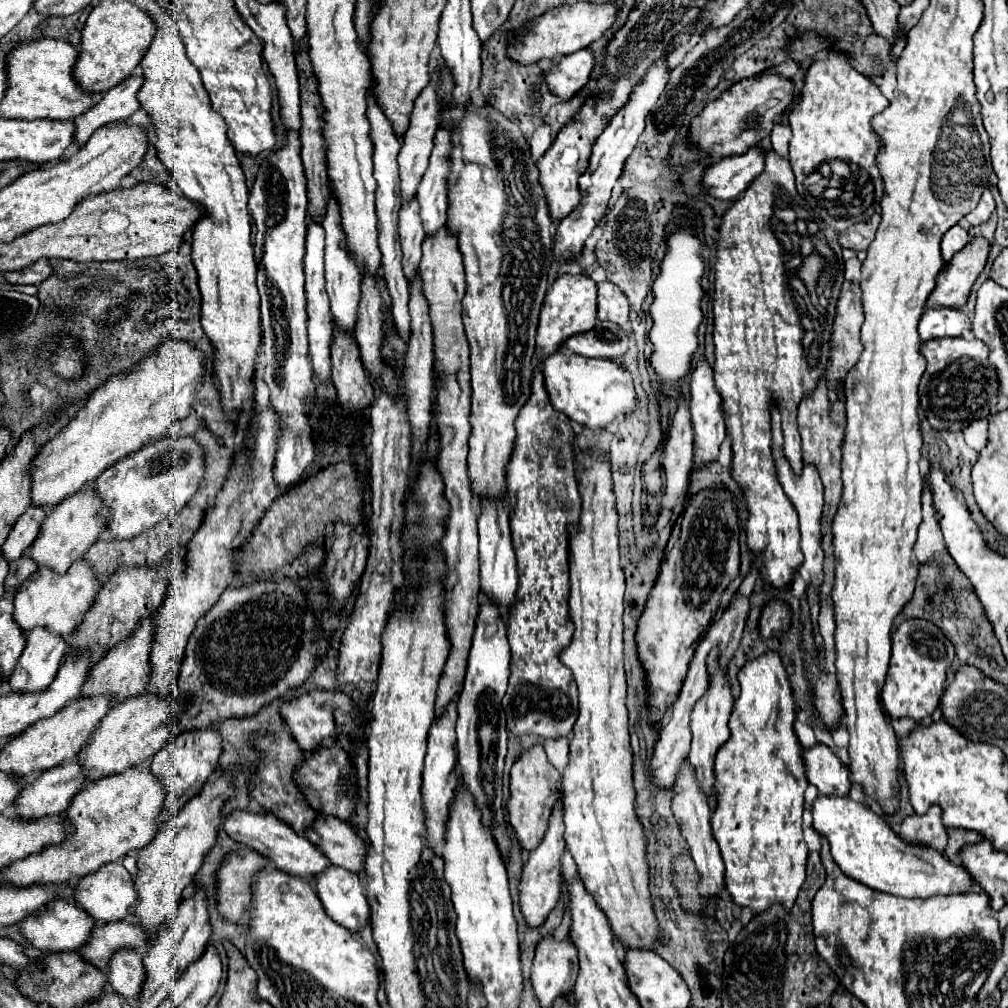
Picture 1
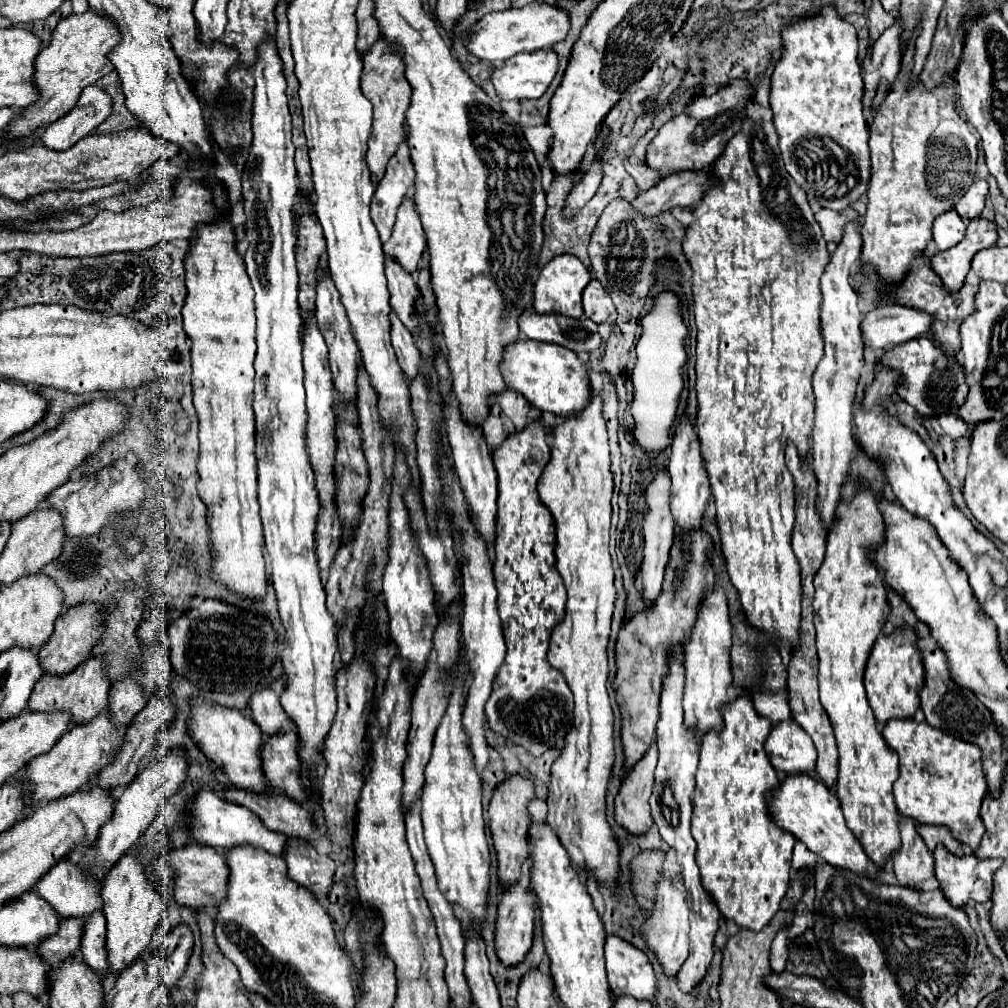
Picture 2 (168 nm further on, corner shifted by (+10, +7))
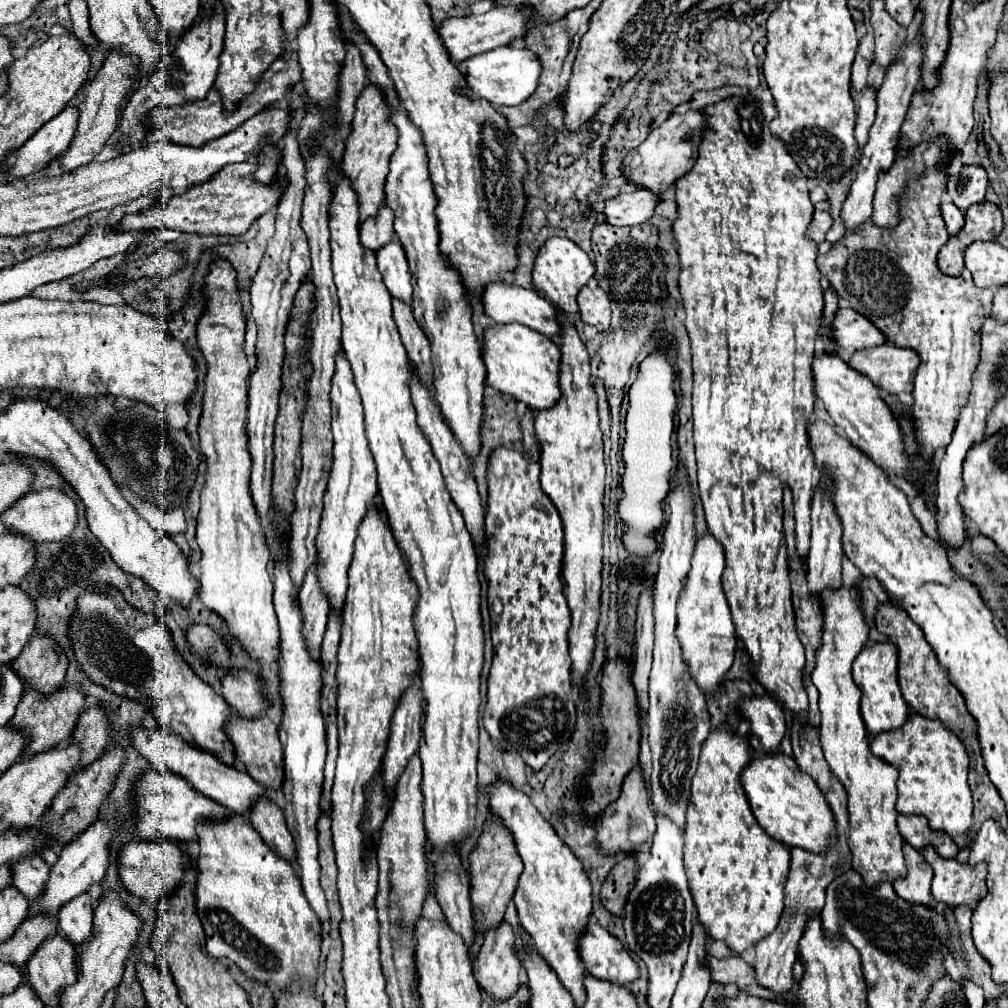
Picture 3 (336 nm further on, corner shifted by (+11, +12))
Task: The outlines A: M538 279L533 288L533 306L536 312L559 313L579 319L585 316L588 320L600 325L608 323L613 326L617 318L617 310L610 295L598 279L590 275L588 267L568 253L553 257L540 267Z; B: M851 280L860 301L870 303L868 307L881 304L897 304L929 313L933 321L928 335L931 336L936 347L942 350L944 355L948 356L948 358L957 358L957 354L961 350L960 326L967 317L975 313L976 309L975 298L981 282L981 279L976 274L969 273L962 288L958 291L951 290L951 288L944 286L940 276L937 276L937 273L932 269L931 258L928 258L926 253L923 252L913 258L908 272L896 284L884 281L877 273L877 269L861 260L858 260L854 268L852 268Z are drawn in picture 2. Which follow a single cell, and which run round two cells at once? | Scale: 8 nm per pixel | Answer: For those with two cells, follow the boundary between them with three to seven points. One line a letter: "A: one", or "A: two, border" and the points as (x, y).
A: two, border (593, 278), (582, 291), (583, 315)
B: one

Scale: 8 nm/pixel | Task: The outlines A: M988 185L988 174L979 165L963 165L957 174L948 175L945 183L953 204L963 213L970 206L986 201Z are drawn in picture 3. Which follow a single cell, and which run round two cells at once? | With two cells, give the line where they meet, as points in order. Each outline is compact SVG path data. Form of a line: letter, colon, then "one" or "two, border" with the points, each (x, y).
A: one

